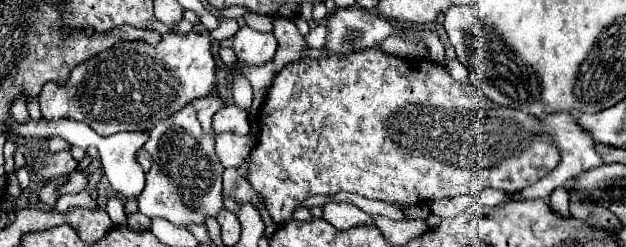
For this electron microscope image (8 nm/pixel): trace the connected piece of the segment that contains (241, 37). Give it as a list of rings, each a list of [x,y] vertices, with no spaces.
[[[248,26],[240,28],[230,40],[222,40],[220,44],[224,48],[232,48],[236,58],[248,66],[266,64],[274,58],[276,52],[276,38],[272,34],[264,34]]]

